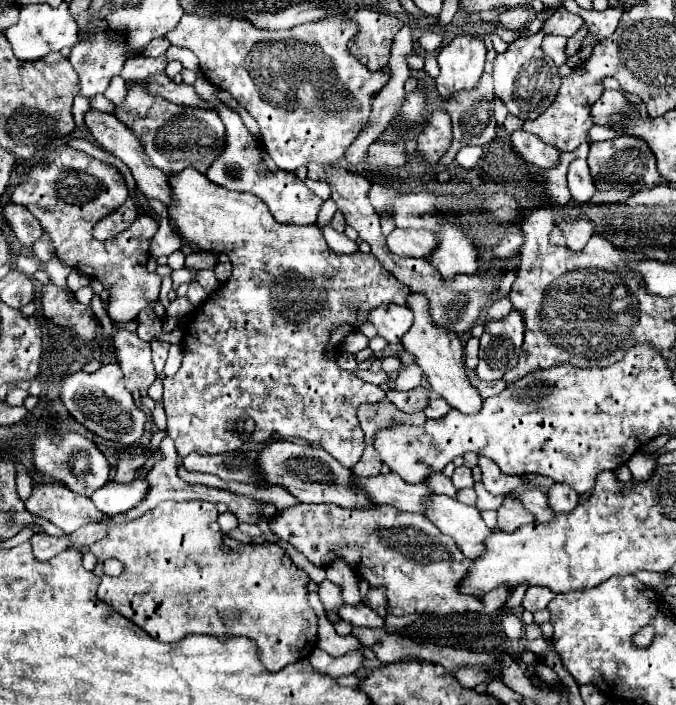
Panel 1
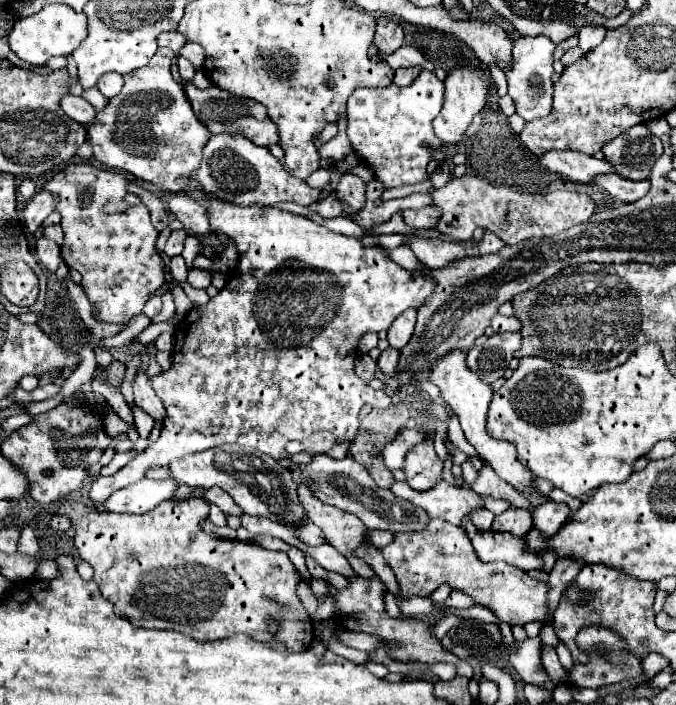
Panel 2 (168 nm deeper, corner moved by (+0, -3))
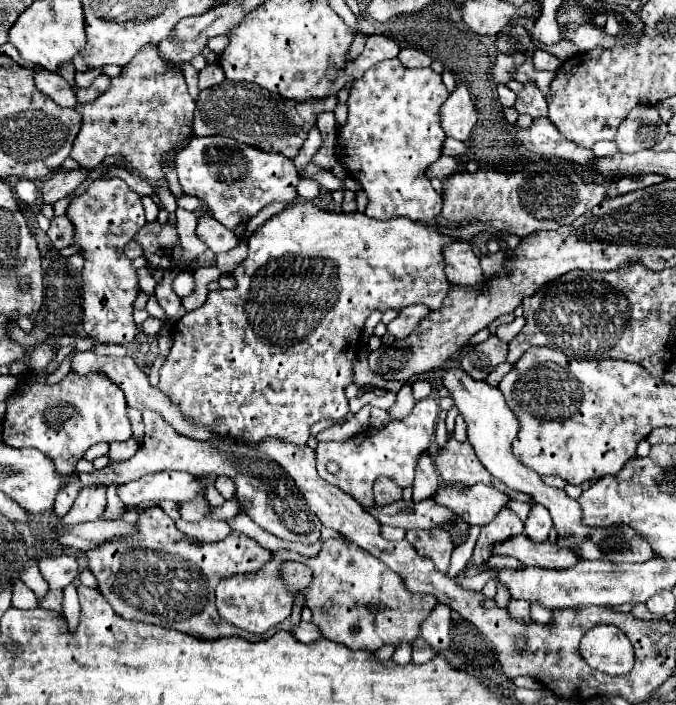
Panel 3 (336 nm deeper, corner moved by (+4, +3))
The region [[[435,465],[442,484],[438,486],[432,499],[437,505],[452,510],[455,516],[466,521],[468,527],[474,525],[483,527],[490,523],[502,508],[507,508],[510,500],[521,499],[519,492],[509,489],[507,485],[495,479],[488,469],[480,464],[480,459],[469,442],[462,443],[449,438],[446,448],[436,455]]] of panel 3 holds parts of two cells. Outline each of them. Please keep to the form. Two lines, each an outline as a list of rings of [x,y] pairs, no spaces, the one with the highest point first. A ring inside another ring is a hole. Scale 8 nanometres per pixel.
[[[449,438],[446,448],[440,450],[436,455],[435,465],[442,485],[468,488],[479,482],[502,491],[511,500],[521,499],[519,492],[509,489],[507,485],[495,479],[488,469],[480,464],[480,459],[469,442],[462,443],[454,438]]]
[[[479,482],[468,488],[440,484],[432,499],[437,505],[452,510],[455,516],[466,521],[468,527],[483,527],[490,523],[511,500],[502,491]]]

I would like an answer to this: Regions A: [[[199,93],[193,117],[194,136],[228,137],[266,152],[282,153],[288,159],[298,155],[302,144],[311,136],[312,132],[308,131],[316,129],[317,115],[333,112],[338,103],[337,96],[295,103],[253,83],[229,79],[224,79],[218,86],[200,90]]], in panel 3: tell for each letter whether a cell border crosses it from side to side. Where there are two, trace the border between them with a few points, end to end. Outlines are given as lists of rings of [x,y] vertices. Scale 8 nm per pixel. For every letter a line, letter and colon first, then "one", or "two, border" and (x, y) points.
A: one

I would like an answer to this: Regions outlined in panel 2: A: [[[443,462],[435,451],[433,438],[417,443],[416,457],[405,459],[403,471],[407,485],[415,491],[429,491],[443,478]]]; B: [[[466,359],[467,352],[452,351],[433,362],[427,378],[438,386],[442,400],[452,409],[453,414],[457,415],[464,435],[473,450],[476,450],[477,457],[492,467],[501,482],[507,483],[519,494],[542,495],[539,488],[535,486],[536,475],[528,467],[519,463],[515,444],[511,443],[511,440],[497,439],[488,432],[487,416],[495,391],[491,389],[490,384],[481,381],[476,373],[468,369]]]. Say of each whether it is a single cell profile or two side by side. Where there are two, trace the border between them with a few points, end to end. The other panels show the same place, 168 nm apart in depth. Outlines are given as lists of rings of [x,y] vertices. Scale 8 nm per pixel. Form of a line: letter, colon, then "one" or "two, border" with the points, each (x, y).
A: one
B: one

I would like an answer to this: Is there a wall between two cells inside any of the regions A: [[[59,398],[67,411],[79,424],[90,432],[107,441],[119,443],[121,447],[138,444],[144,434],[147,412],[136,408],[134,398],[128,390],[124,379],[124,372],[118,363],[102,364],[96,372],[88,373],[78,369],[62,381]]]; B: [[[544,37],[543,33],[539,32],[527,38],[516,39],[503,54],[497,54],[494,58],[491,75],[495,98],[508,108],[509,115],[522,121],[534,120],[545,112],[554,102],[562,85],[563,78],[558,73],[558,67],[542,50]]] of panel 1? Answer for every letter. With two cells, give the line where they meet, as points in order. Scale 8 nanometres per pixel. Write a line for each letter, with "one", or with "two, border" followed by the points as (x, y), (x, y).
A: one
B: one

